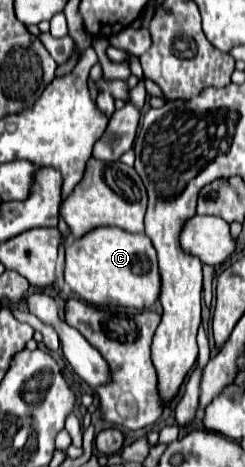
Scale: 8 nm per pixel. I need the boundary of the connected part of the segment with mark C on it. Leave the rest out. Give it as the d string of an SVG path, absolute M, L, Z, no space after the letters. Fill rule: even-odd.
M96 228L66 246L66 284L82 300L94 306L122 306L148 310L160 298L158 256L146 234L130 234L118 228Z

